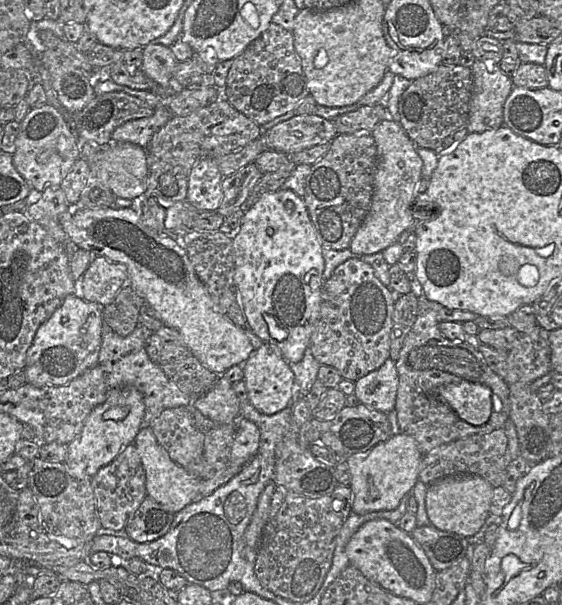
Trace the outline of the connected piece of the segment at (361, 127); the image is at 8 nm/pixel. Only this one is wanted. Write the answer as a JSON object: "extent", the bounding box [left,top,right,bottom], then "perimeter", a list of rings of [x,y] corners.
{"extent":[333,102,388,134],"perimeter":[[[384,102],[362,106],[355,111],[339,115],[333,122],[338,134],[354,134],[372,132],[379,122],[388,118],[388,110]]]}

